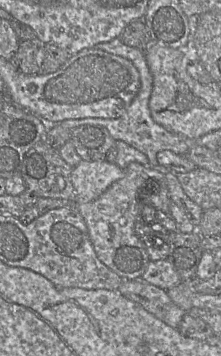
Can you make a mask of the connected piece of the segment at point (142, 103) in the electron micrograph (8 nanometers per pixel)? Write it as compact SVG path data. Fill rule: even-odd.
M119 37L114 38L108 42L101 42L96 44L94 47L104 50L106 52L119 55L131 61L133 65L139 72L140 75L140 89L137 95L132 100L131 104L127 108L127 110L120 117L115 119L105 119L101 117L88 117L88 118L80 118L80 119L67 119L59 122L58 124L68 130L72 130L74 127L81 125L93 125L93 126L102 126L108 130L110 135L117 141L122 140L125 143L129 144L133 148L139 150L144 153L148 160L149 166L163 175L165 173L171 172L166 167L160 165L157 161L157 153L162 150L169 150L178 155L186 155L189 150L189 141L187 141L184 137L175 134L173 132L168 131L160 124L156 123L151 117L150 109L149 109L149 99L152 92L153 86L153 77L149 70L144 50L127 46L125 45Z

